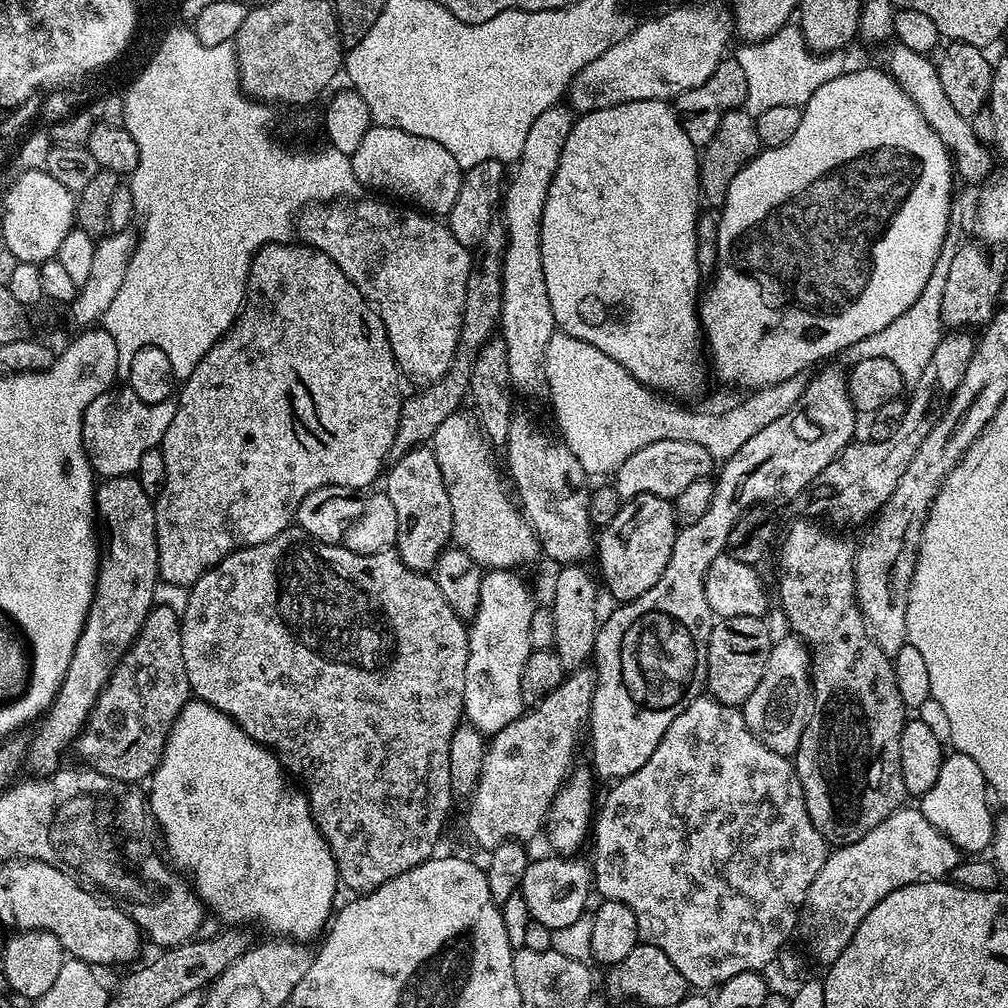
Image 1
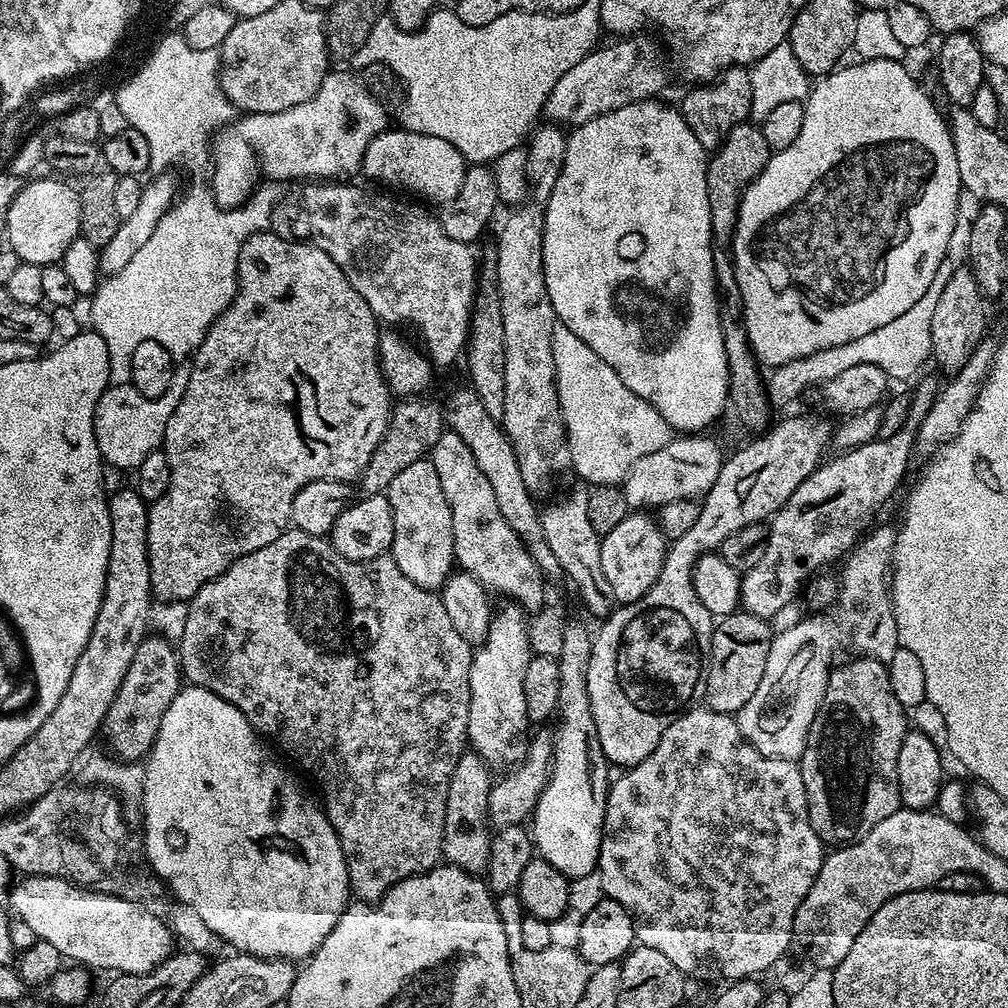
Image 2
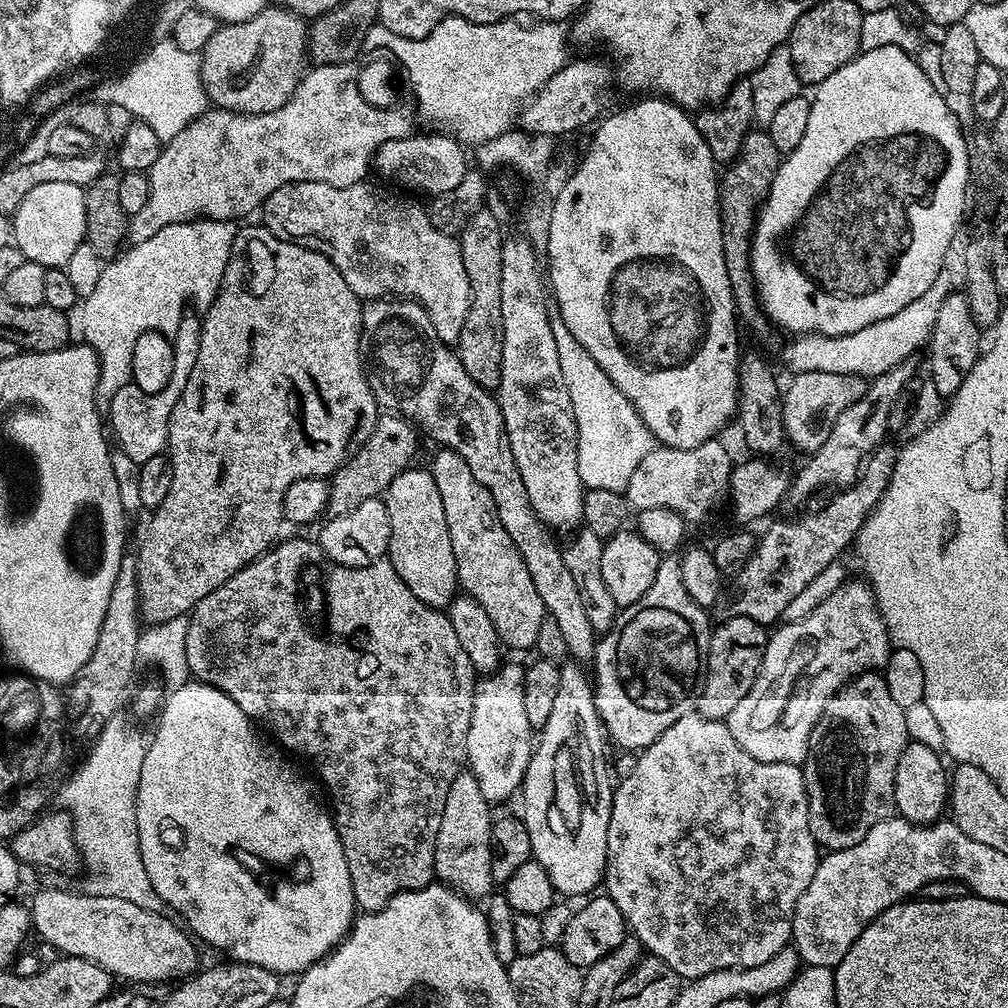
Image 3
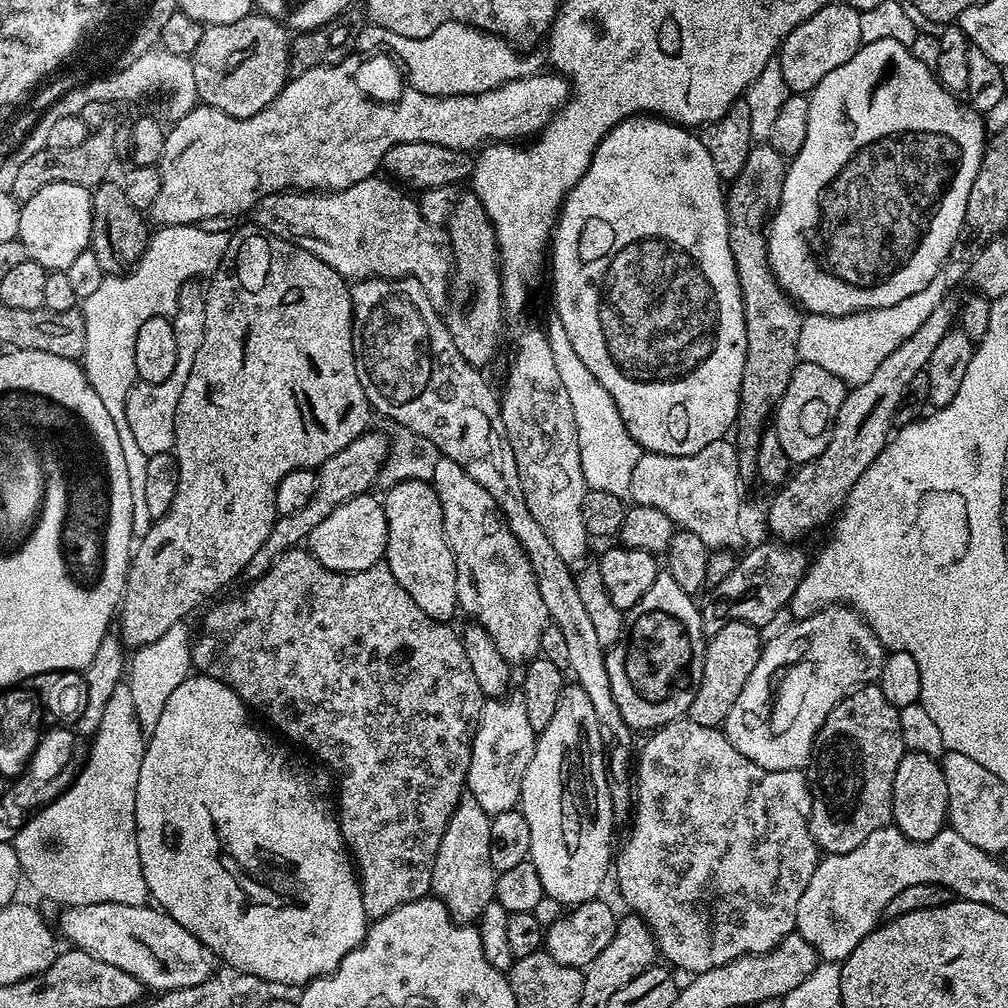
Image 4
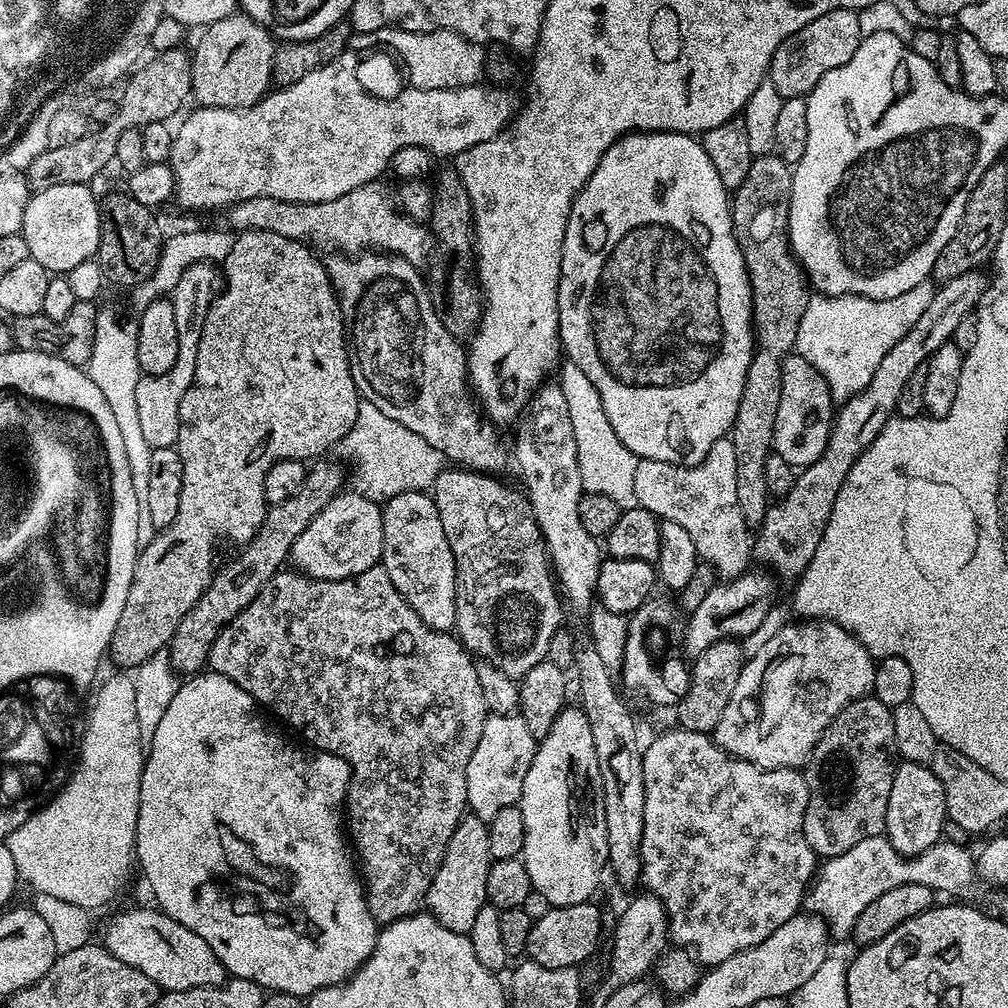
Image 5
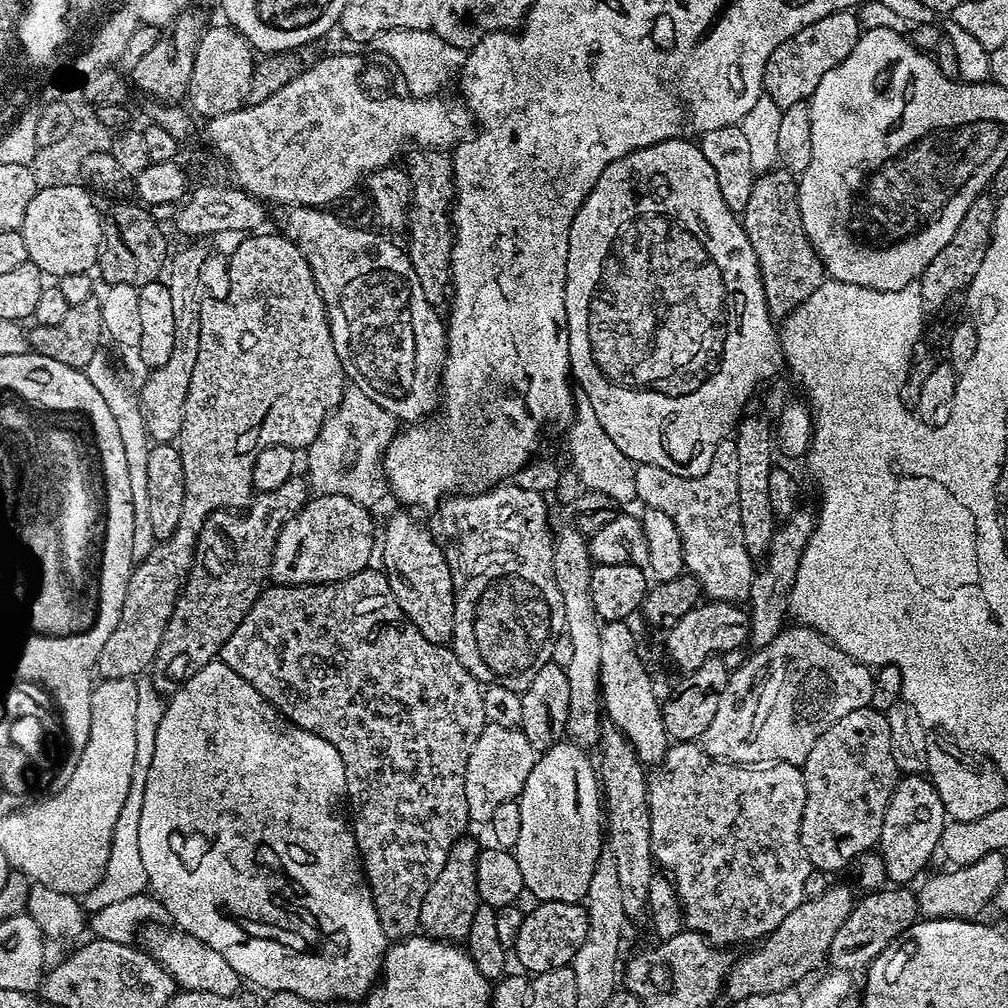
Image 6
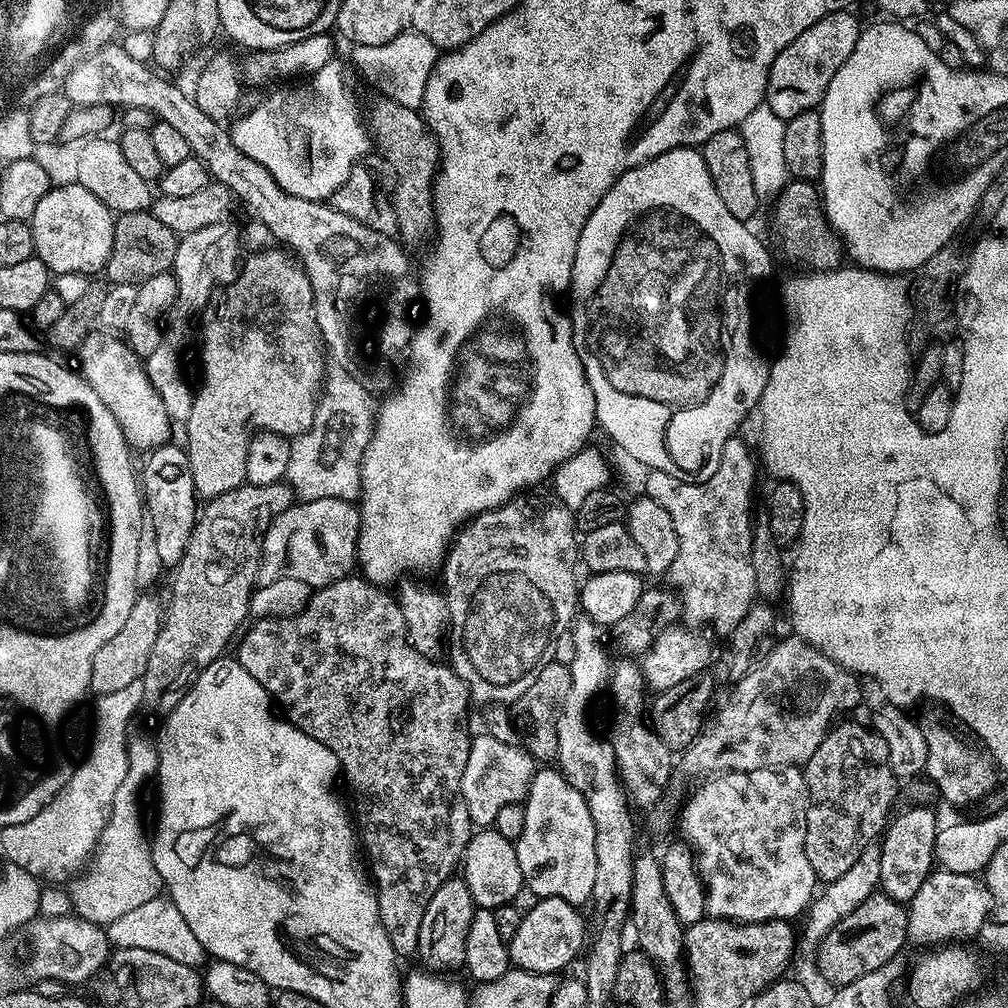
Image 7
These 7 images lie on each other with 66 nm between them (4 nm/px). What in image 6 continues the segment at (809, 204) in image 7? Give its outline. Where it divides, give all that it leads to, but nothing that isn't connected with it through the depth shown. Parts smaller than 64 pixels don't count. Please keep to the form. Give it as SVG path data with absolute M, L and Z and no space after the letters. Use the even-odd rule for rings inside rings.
M779 166L770 172L759 173L754 182L754 190L750 192L750 202L746 204L746 210L742 213L742 223L746 230L746 238L750 238L750 246L754 246L754 254L758 258L768 313L772 315L773 321L783 321L784 317L790 316L798 305L806 302L806 298L810 298L812 291L822 286L826 279L820 255L814 250L802 226L797 177Z

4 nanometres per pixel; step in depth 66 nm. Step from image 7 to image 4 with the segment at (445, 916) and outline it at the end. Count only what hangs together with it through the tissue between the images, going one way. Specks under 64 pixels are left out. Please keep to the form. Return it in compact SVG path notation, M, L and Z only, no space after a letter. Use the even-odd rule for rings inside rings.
M461 796L450 822L446 822L446 834L438 846L432 871L431 895L443 902L452 919L462 924L479 921L482 910L496 898L498 873L490 866L490 822L492 817L476 799Z

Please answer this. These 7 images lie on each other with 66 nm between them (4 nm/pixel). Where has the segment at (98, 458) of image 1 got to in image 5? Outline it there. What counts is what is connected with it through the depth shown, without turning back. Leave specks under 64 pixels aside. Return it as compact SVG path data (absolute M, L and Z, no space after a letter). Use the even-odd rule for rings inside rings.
M201 262L186 266L173 286L170 299L174 306L174 319L178 329L178 359L166 374L157 376L141 375L134 393L135 405L138 406L139 427L151 449L171 448L178 438L180 429L180 403L182 394L190 390L194 378L194 366L198 362L198 342L202 342L202 326L206 322L208 308L212 298L222 284L222 276L217 265Z

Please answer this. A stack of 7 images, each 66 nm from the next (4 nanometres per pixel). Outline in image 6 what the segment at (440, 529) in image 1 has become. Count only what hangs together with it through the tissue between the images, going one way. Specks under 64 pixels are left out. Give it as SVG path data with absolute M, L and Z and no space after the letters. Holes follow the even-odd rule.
M400 511L404 512L394 513L384 528L383 571L388 574L390 590L398 602L398 606L402 606L402 614L406 614L406 618L410 618L410 622L414 622L414 626L418 626L420 633L424 637L430 638L430 642L448 644L454 634L454 602L456 601L448 557L445 549L441 545L440 548L436 545L435 538L408 513L411 511Z

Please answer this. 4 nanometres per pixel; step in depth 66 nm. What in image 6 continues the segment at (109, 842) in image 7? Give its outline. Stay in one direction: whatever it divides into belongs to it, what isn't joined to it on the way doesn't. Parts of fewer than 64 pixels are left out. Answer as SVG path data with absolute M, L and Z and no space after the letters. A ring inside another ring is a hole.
M142 678L137 683L136 758L134 758L128 796L122 806L122 812L118 815L116 826L113 828L112 848L106 872L100 883L82 900L84 908L92 914L110 906L110 904L116 904L116 902L143 893L148 885L141 850L138 846L138 823L141 818L143 795L146 790L146 778L149 777L150 765L154 758L155 735L158 734L158 725L162 722L162 715L165 714L166 702L163 695L157 691L149 679L146 681L146 678Z

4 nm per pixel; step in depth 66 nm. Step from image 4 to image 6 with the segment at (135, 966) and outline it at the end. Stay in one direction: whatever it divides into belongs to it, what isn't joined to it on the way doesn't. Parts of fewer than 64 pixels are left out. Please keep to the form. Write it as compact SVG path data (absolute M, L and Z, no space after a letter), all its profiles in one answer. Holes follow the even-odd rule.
M148 926L143 929L142 947L174 977L183 991L223 996L234 996L241 991L242 981L239 974L234 970L234 966L226 962L226 958L222 958L222 954L218 954L218 950L210 950L206 942L198 942L198 938L185 932L173 930L171 927L160 927L162 926Z

